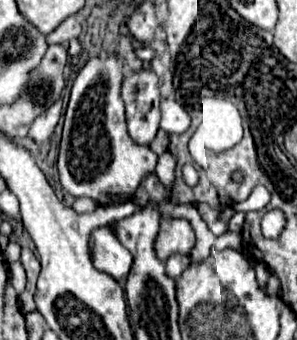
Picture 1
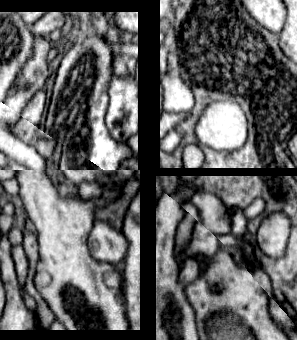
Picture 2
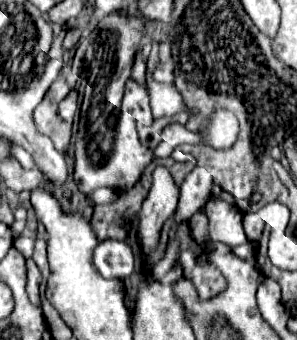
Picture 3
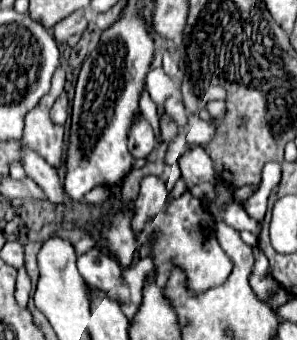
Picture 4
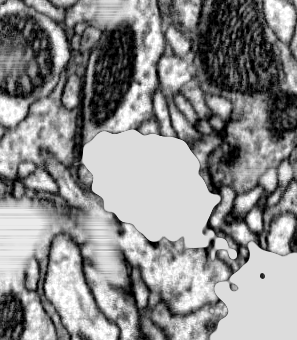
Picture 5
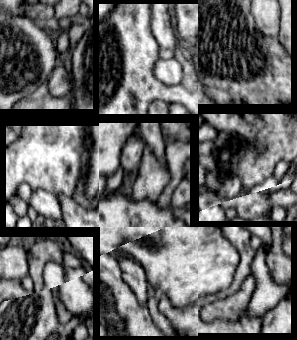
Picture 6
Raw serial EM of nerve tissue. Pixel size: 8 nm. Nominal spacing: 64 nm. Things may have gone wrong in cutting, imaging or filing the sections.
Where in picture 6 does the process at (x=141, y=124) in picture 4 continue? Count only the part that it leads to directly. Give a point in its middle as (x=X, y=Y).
(x=132, y=152)

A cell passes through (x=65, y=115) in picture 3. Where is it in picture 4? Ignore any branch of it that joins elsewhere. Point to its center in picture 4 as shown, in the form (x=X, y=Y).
(x=59, y=115)

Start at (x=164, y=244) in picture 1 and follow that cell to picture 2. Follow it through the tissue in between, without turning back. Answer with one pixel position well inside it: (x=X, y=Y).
(x=204, y=243)

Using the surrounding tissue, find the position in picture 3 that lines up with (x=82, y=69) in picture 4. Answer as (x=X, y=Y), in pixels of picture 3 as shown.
(x=80, y=51)

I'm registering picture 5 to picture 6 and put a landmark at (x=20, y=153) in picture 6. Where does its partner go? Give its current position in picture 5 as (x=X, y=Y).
(x=26, y=142)

